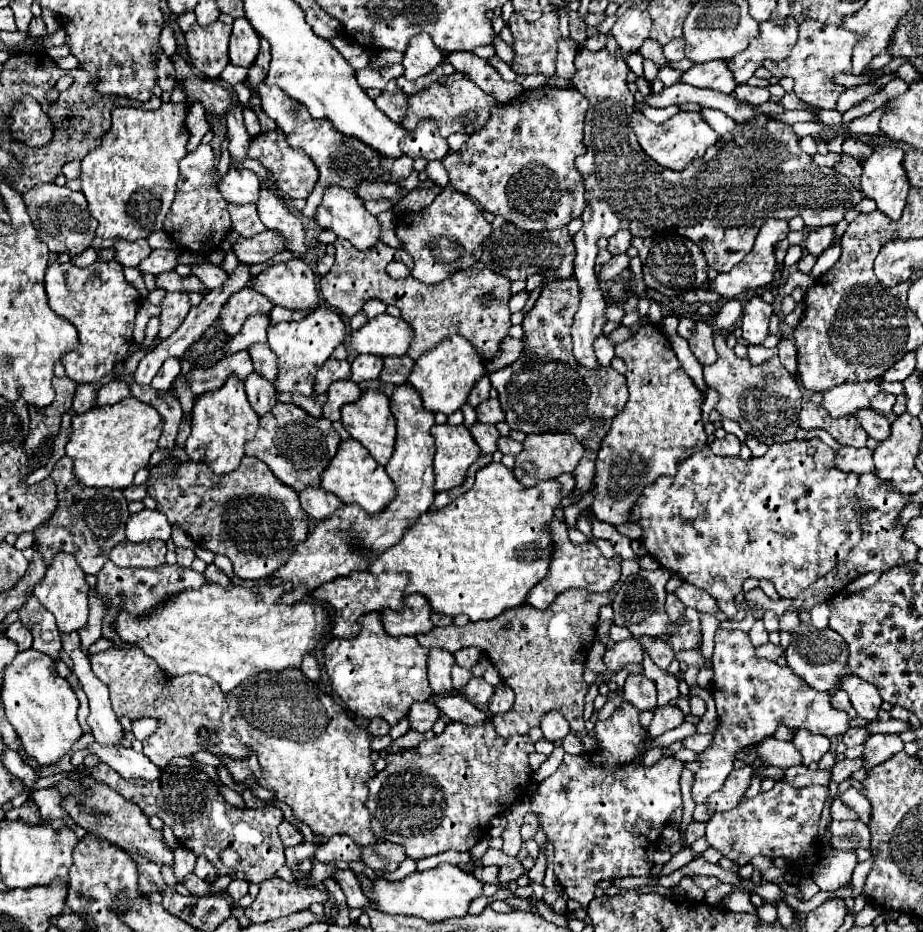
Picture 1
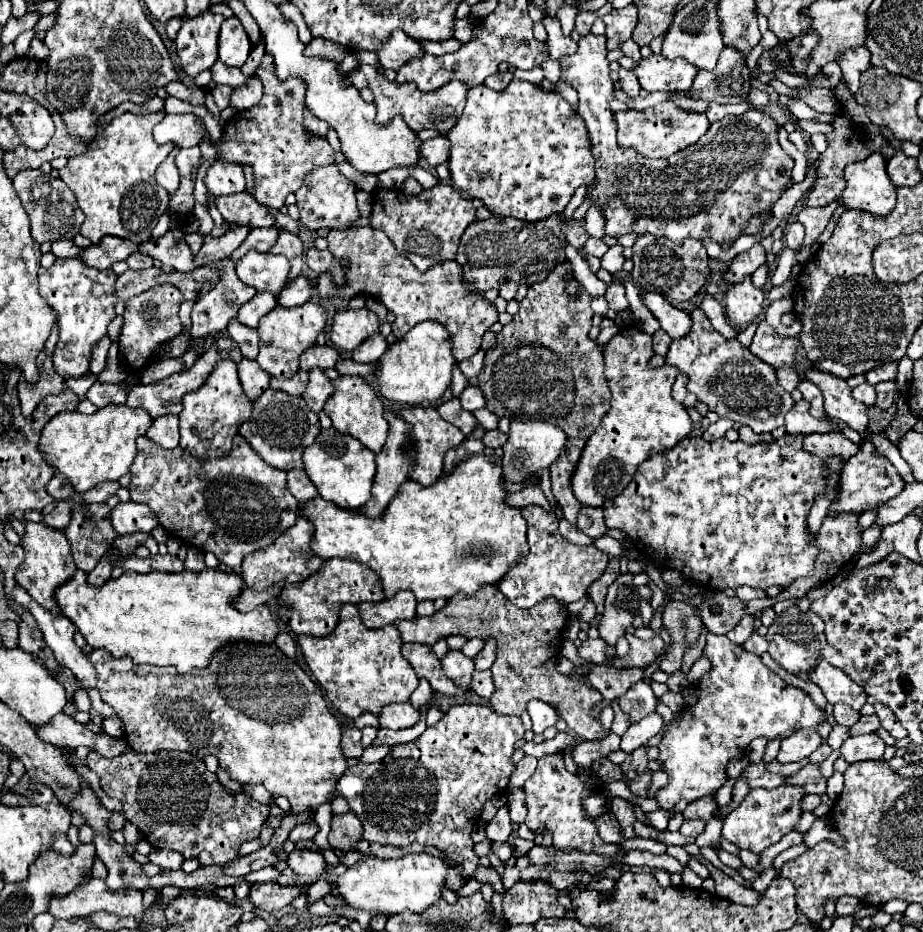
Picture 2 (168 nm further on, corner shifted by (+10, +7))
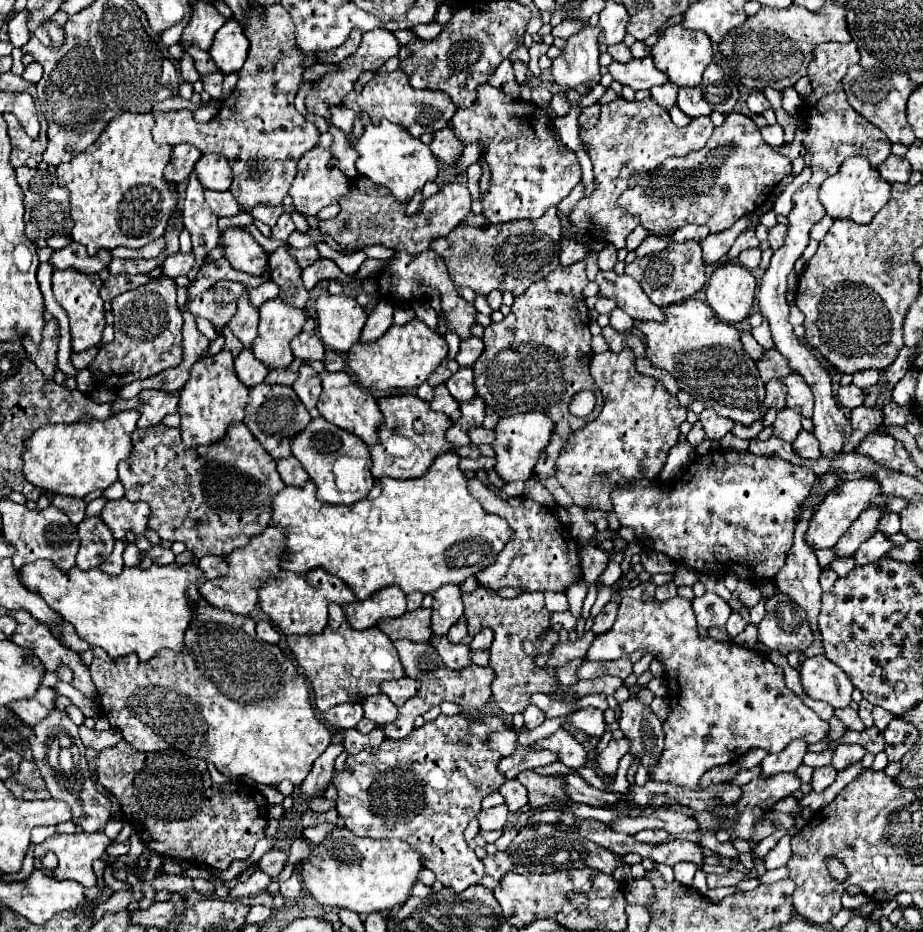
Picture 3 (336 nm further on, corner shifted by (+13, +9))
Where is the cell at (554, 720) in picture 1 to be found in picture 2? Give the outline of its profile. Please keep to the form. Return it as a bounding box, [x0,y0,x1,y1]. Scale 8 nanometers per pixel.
[528,700,558,734]

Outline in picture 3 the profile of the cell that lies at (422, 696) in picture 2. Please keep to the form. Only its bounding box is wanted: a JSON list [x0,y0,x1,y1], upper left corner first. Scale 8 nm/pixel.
[381,676,419,706]

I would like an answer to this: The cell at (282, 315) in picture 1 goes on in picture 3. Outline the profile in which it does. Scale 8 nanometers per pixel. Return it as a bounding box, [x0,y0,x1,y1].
[303,258,355,290]

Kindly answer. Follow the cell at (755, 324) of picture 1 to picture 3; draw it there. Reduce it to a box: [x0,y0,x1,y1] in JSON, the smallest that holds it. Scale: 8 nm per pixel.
[705,264,755,324]

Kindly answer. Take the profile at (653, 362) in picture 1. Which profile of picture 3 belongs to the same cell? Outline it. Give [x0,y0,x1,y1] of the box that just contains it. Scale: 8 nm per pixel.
[555,348,687,512]

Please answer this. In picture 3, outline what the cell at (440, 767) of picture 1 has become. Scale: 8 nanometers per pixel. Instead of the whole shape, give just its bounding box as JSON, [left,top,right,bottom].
[333,716,507,892]

